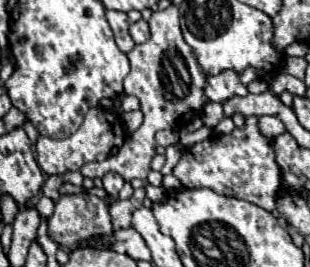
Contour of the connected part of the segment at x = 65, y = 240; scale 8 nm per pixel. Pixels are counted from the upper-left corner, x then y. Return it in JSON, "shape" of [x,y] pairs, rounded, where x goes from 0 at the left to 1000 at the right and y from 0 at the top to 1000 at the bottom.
{"shape":[[[294,719],[197,727],[158,816],[165,891],[190,921],[229,921],[229,936],[242,936],[242,906],[268,891],[358,869],[352,779]]]}

